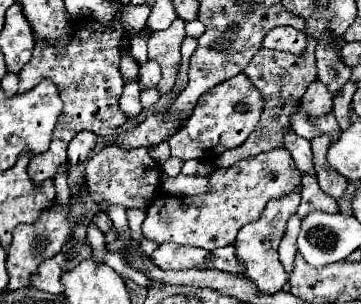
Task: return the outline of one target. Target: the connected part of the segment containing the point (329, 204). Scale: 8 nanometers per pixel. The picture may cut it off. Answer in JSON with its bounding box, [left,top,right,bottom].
[297,175,337,219]

